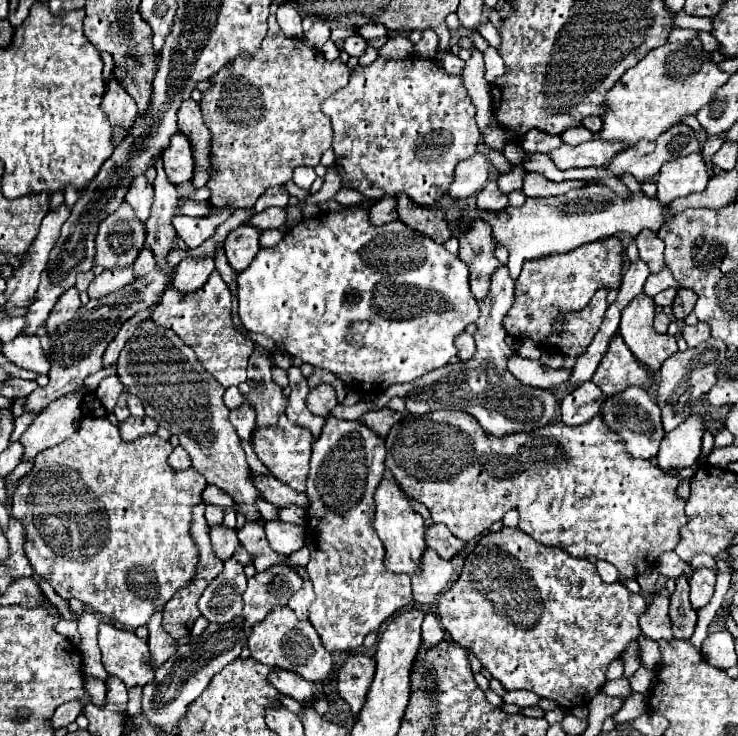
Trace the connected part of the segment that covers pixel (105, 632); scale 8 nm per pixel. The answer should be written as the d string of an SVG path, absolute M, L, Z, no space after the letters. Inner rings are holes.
M100 624L100 650L108 674L118 676L128 688L154 680L154 666L148 642L130 630Z

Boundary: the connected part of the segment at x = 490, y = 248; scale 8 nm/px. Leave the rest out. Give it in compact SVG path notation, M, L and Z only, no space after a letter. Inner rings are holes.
M480 220L480 224L474 224L468 232L456 232L456 238L460 242L458 258L470 268L470 286L480 302L490 290L492 272L500 266L494 256L496 244L492 244L492 232L488 232L488 224Z

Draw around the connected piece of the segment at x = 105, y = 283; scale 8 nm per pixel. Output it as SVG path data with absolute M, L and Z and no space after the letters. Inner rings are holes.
M132 266L128 268L114 268L114 270L104 270L102 274L98 274L90 288L88 288L88 294L92 300L96 298L104 298L116 290L120 290L124 284L130 284L134 280L134 272L132 272Z

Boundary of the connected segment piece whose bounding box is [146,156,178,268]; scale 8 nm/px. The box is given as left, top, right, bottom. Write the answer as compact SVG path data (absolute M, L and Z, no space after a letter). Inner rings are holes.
M160 156L154 164L158 176L154 180L154 204L150 208L150 218L146 220L146 246L154 252L158 268L168 268L164 258L168 250L174 248L176 230L172 226L172 216L178 210L176 186L168 180Z

